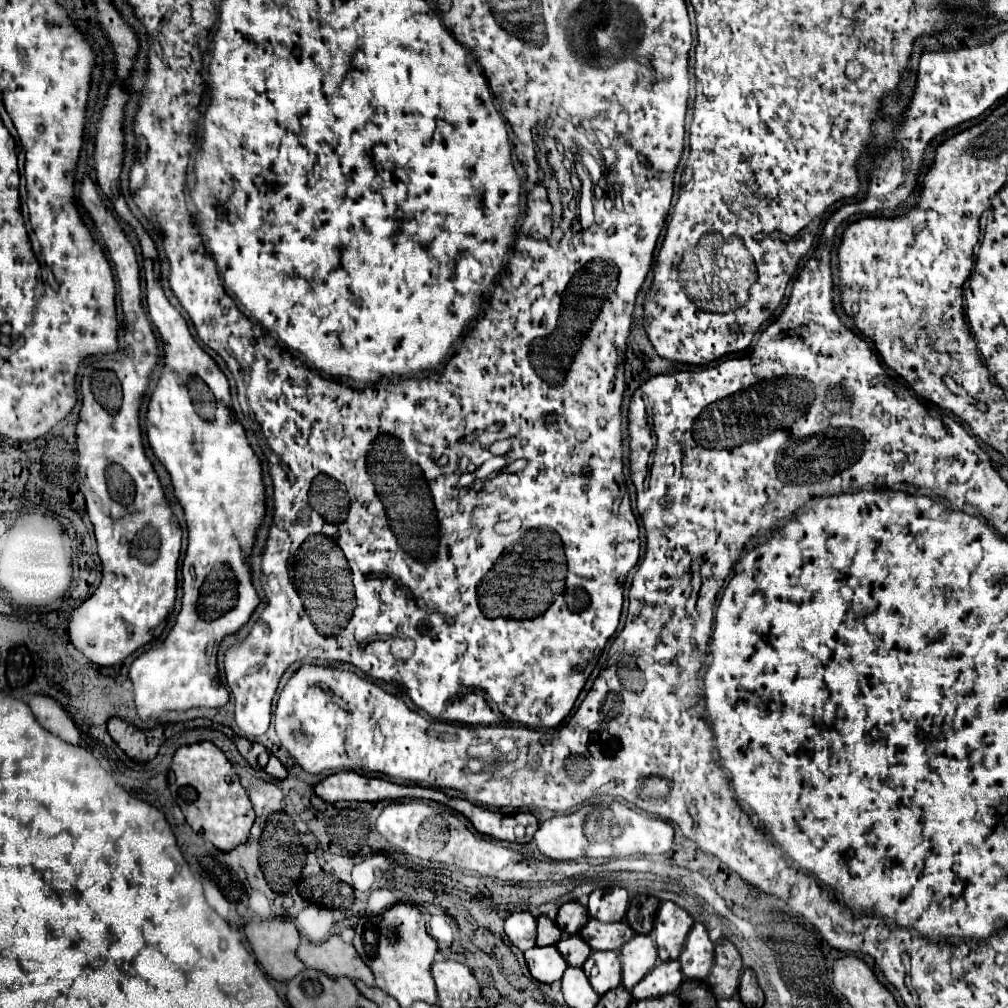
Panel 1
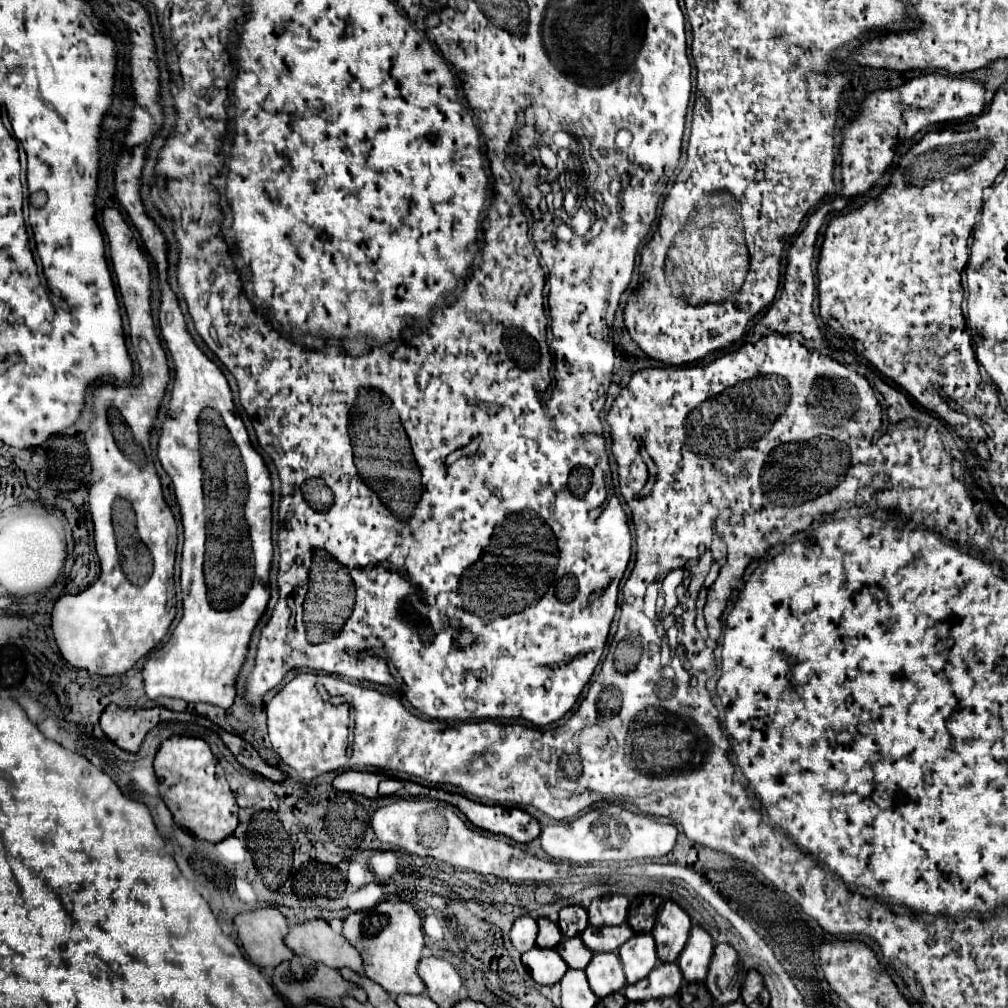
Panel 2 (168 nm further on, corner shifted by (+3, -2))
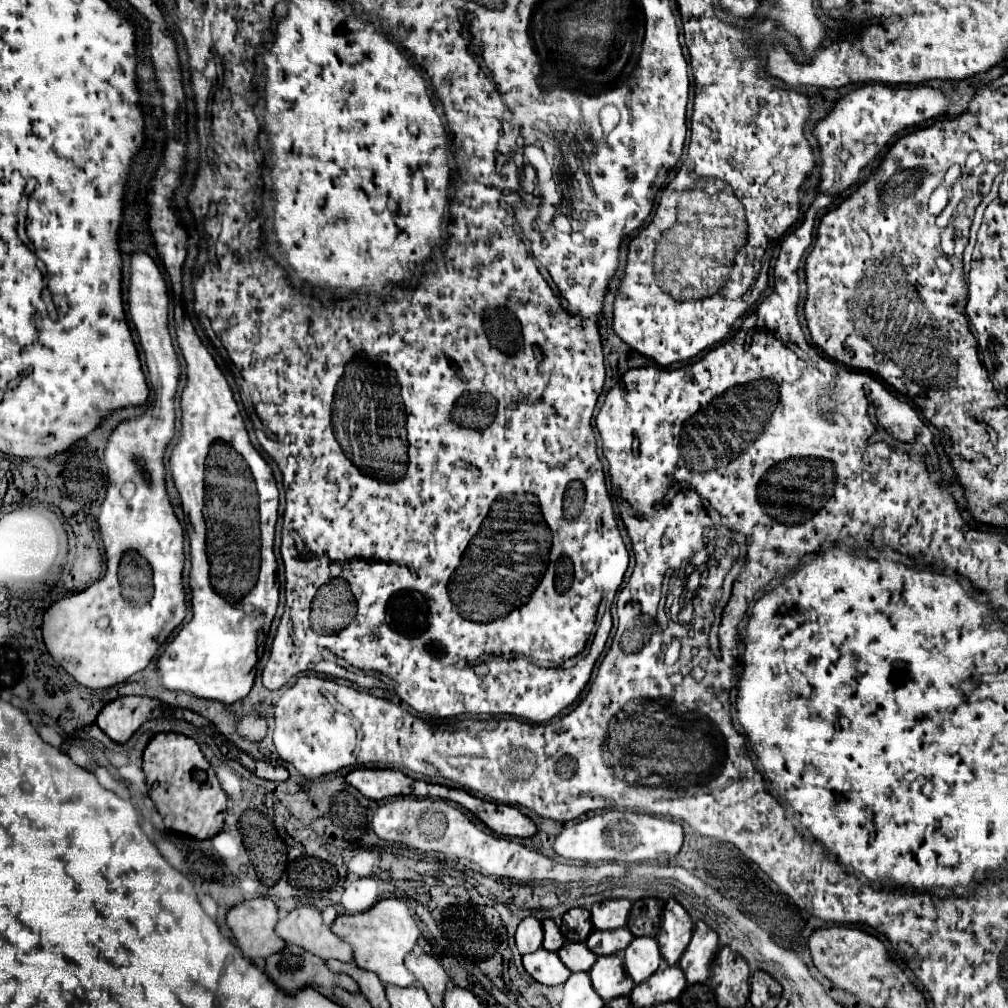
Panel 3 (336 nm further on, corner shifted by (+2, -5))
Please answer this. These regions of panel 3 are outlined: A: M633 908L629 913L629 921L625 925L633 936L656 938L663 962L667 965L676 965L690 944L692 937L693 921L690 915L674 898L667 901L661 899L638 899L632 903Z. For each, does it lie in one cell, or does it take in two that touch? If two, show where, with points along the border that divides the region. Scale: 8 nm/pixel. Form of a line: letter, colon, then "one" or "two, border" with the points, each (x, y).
A: two, border (666, 901), (662, 908), (655, 937)

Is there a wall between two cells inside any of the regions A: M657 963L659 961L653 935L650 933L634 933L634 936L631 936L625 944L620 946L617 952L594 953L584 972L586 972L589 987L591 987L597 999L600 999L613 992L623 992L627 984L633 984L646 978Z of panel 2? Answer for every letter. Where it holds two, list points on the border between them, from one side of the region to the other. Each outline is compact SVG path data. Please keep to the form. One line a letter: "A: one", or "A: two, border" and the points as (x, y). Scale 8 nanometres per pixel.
A: two, border (617, 952), (623, 968), (627, 983)

